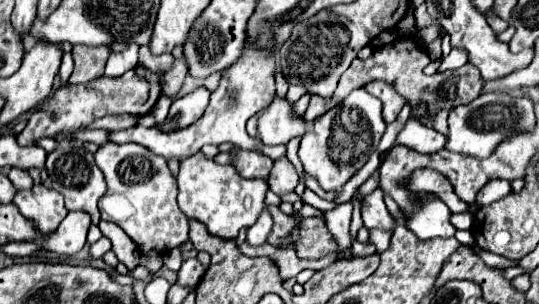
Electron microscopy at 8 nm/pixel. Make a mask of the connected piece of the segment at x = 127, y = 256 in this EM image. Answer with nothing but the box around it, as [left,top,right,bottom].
[99,221,139,273]

